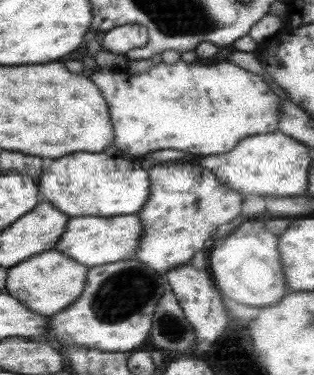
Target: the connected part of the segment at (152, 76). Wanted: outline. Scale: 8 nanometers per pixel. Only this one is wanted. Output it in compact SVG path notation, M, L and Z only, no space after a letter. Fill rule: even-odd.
M165 64L137 74L97 72L91 76L109 98L116 138L114 148L143 158L155 150L183 150L190 158L225 154L241 139L279 130L279 98L261 76L229 64Z

